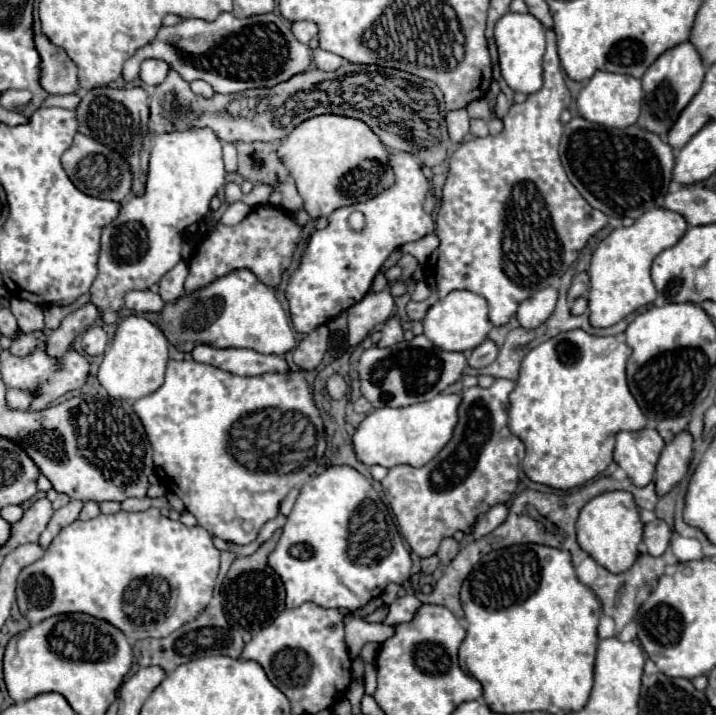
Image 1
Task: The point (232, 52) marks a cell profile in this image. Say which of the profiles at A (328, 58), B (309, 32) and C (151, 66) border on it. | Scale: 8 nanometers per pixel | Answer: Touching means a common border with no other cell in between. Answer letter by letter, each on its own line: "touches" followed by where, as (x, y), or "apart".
A: touches (313, 58)
B: touches (296, 38)
C: touches (140, 65)

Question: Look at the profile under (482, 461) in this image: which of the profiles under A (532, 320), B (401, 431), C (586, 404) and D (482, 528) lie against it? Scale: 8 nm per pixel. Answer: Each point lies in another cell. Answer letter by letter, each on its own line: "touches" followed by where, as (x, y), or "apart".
A: apart
B: touches (441, 448)
C: touches (512, 432)
D: touches (490, 508)

